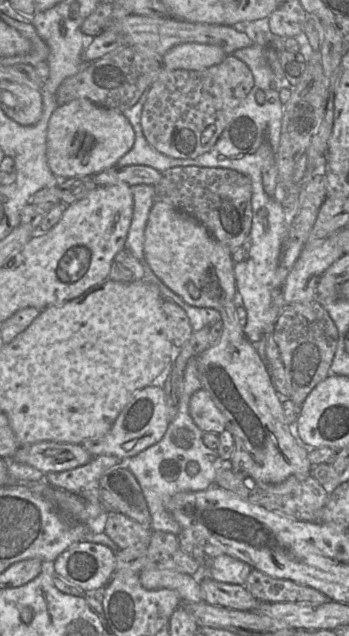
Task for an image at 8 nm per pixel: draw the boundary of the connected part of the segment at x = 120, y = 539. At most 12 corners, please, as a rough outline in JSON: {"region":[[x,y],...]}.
{"region":[[108,512],[104,533],[120,550],[148,546],[151,530]]}

